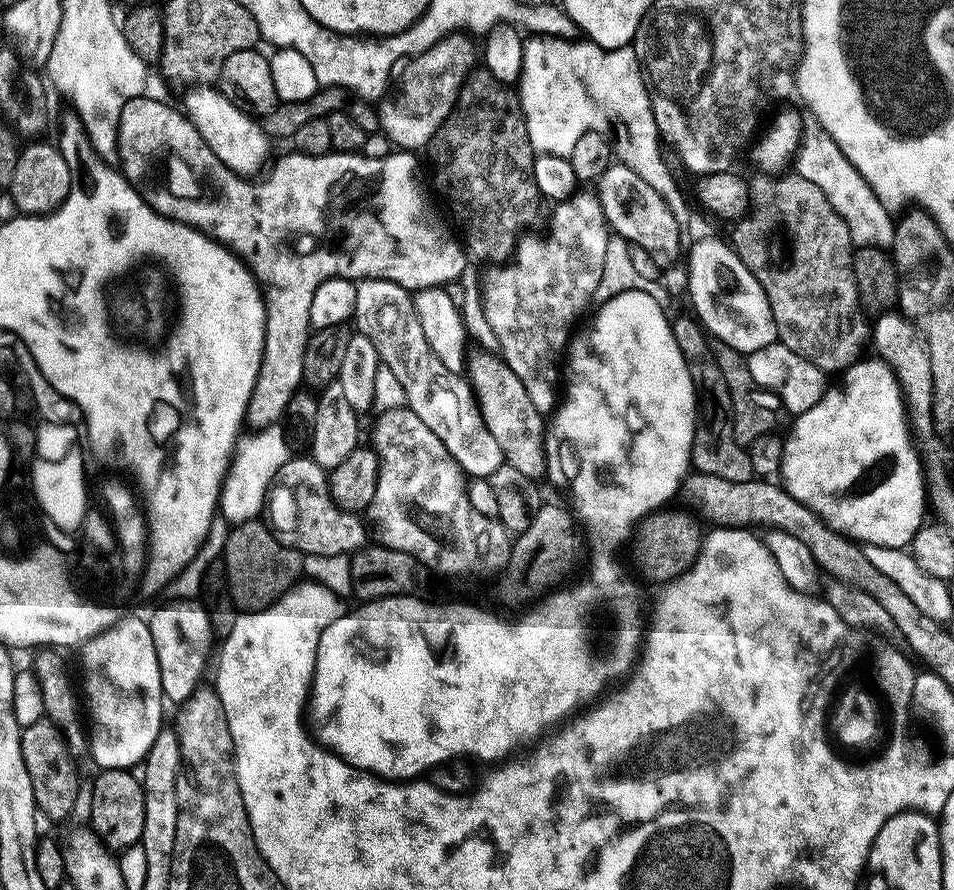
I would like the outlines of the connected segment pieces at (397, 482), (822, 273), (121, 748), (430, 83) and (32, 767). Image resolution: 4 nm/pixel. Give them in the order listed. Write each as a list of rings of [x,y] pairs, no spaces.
[[[407,406],[390,412],[381,411],[379,415],[371,443],[380,458],[380,474],[371,509],[376,512],[376,520],[384,531],[383,547],[402,549],[433,573],[447,574],[475,569],[482,558],[474,554],[470,542],[474,542],[478,550],[478,532],[489,517],[468,502],[468,496],[464,493],[465,473],[448,453],[438,434],[434,434],[434,430],[430,430],[430,426],[426,426],[426,422],[422,422],[422,418],[418,418],[418,414],[411,412]]]
[[[784,174],[784,184],[780,184],[780,201],[784,203],[784,212],[788,212],[788,224],[792,224],[792,232],[796,232],[796,264],[792,264],[792,272],[788,272],[788,276],[776,276],[776,280],[771,280],[770,286],[764,288],[776,323],[776,335],[788,342],[792,342],[792,339],[816,340],[820,348],[799,349],[802,359],[825,374],[843,373],[845,368],[861,359],[863,352],[860,351],[864,343],[867,345],[870,340],[870,320],[861,309],[858,286],[854,282],[854,245],[850,230],[842,214],[830,206],[830,198],[826,198],[826,194],[822,194],[814,182],[806,182],[806,178]]]
[[[132,616],[129,618],[121,619],[119,624],[116,624],[113,628],[108,628],[105,632],[100,632],[99,635],[94,637],[93,640],[87,640],[85,644],[79,649],[80,652],[80,664],[84,667],[84,688],[82,684],[82,692],[88,695],[88,704],[86,700],[86,712],[92,715],[92,728],[90,724],[90,752],[92,748],[92,756],[96,759],[96,768],[103,770],[106,768],[127,768],[130,769],[136,764],[141,763],[144,757],[147,756],[150,746],[154,746],[154,738],[158,738],[160,729],[165,723],[164,720],[164,707],[166,707],[166,701],[164,698],[164,691],[162,690],[162,678],[160,677],[160,671],[158,670],[158,658],[156,657],[156,651],[154,650],[154,638],[150,634],[148,629],[147,619]]]
[[[452,31],[435,40],[425,52],[417,52],[399,69],[390,91],[378,104],[380,128],[397,149],[423,149],[432,141],[438,126],[456,105],[460,88],[477,67],[478,44],[471,39],[463,31]]]
[[[41,718],[23,728],[20,733],[20,749],[22,750],[22,762],[26,766],[26,774],[30,774],[30,786],[34,790],[34,802],[38,812],[41,812],[48,820],[66,819],[76,804],[76,776],[66,745],[51,720]]]

